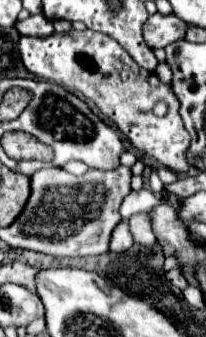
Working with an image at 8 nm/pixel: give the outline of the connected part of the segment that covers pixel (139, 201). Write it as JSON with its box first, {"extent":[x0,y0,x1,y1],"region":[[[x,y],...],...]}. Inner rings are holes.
{"extent":[121,188,165,219],"region":[[[144,188],[141,191],[131,191],[121,203],[121,217],[129,219],[133,213],[151,211],[155,205],[161,203],[165,203],[165,197],[158,199],[151,191]]]}

